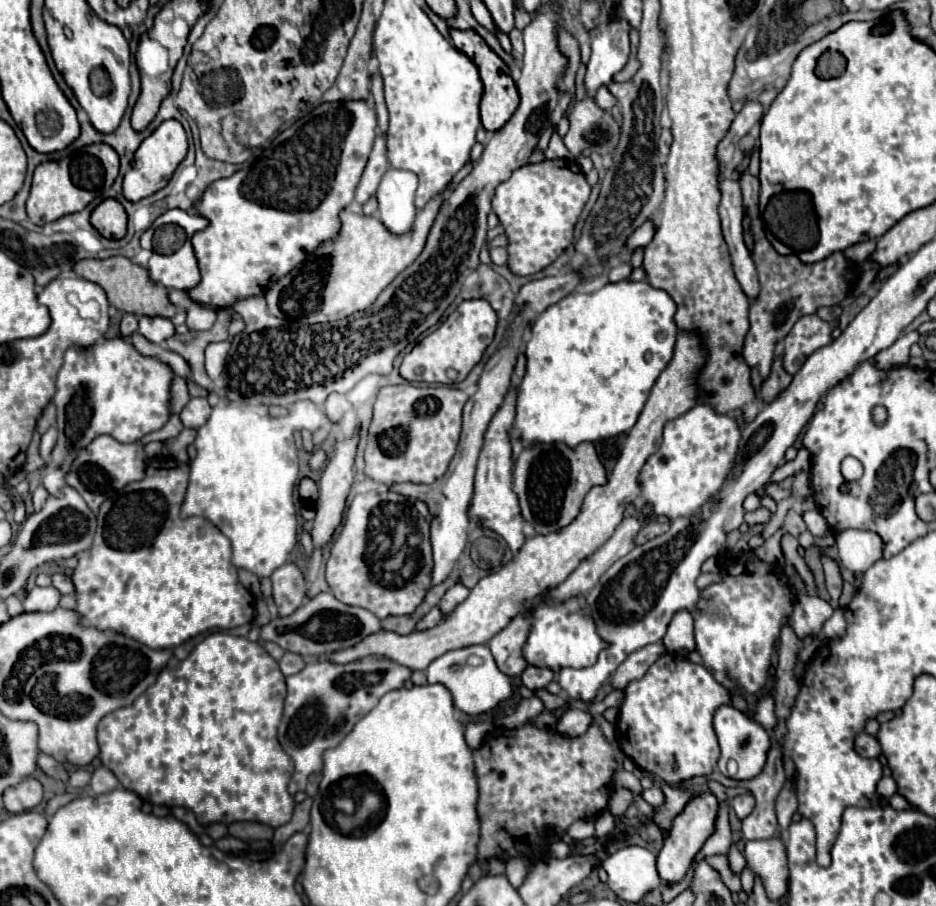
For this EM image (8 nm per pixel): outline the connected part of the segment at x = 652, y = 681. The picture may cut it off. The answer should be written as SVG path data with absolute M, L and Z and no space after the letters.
M665 653L651 665L645 677L625 687L625 703L619 707L619 719L615 723L615 731L625 735L617 735L617 741L639 769L655 773L669 785L695 775L709 775L719 759L713 713L717 707L729 703L731 689L723 687L711 669L691 663L683 655Z

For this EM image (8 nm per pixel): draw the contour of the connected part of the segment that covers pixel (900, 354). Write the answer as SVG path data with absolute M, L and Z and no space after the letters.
M909 331L905 335L901 335L891 347L879 351L875 355L875 365L879 365L879 369L893 369L893 367L903 367L909 361L909 347L913 343L919 341L919 333L917 331Z

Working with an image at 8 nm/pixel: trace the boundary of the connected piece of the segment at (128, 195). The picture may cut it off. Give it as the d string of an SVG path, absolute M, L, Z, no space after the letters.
M175 119L163 121L135 151L135 161L133 161L133 169L125 173L123 177L123 195L127 201L139 201L143 197L153 195L155 191L163 189L173 171L177 169L177 165L185 159L187 155L187 133L183 129L183 125Z

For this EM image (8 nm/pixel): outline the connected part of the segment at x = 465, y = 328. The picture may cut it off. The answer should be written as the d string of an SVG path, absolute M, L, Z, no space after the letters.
M485 299L463 301L433 333L429 333L421 343L413 347L411 353L403 357L401 375L413 383L441 383L453 385L467 377L467 373L481 361L483 351L493 341L497 327L497 315Z

